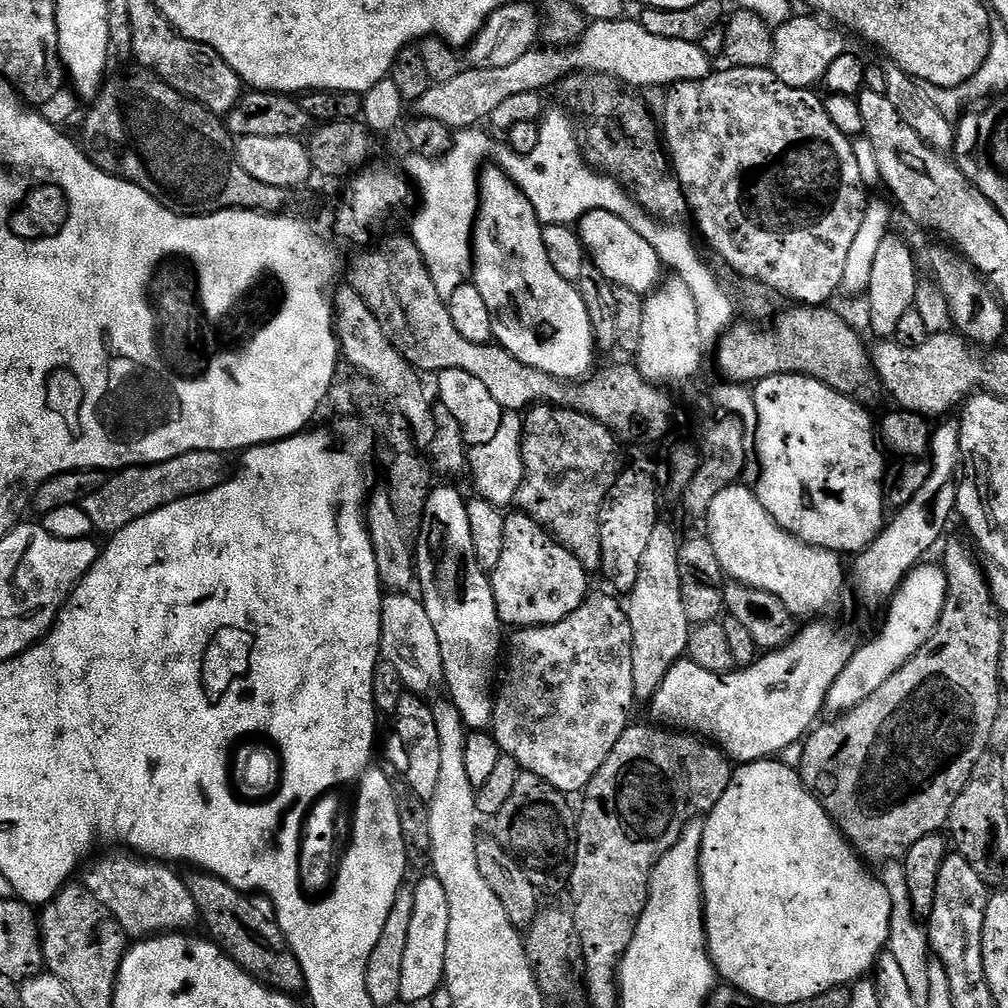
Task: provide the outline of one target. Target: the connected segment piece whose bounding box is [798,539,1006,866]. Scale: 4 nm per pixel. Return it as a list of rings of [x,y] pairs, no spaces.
[[[967,539],[966,541],[950,540],[943,545],[944,560],[942,559],[942,567],[948,583],[946,606],[942,606],[942,618],[938,618],[938,626],[932,631],[928,641],[918,650],[918,654],[914,654],[914,658],[910,658],[910,662],[906,662],[906,666],[890,674],[890,678],[886,678],[886,682],[882,682],[882,686],[878,686],[878,690],[874,690],[874,694],[870,694],[866,702],[858,702],[858,706],[854,706],[849,712],[841,712],[835,718],[828,718],[832,720],[826,721],[824,725],[821,723],[813,727],[803,741],[804,753],[798,771],[802,782],[808,788],[808,793],[819,802],[822,810],[826,810],[826,814],[836,824],[837,830],[843,834],[844,839],[856,849],[857,853],[865,861],[873,865],[876,863],[876,866],[899,861],[910,850],[910,846],[918,842],[918,838],[926,838],[930,834],[940,832],[947,825],[950,810],[958,799],[958,794],[962,794],[966,782],[970,782],[978,758],[982,758],[982,754],[989,751],[991,744],[988,743],[992,740],[992,731],[995,730],[996,719],[1000,716],[1000,691],[1002,691],[1000,659],[1002,646],[1006,642],[1005,621],[1000,611],[994,606],[994,598],[990,598],[990,586],[984,577],[981,561],[976,561],[977,553],[973,545]]]

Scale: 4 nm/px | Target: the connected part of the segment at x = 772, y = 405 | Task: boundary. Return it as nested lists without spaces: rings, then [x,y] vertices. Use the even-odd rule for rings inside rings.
[[[795,374],[757,380],[754,395],[758,410],[754,452],[760,455],[760,485],[755,485],[754,491],[764,509],[791,536],[815,548],[859,554],[870,547],[886,523],[886,481],[878,432],[864,409],[867,407],[812,376]]]

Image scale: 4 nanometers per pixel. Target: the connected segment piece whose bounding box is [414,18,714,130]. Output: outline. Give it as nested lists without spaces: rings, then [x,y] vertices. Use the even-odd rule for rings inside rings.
[[[621,18],[618,20],[594,20],[585,27],[583,36],[571,46],[537,46],[528,52],[518,62],[510,62],[510,66],[494,66],[493,68],[465,67],[456,78],[450,82],[433,84],[422,98],[414,102],[417,117],[425,116],[437,122],[442,122],[451,130],[462,128],[475,128],[483,125],[494,114],[494,109],[505,98],[514,94],[526,94],[527,92],[543,93],[544,88],[559,85],[567,76],[577,72],[603,72],[606,76],[612,76],[621,84],[632,90],[640,88],[660,88],[681,84],[687,80],[701,80],[711,76],[714,71],[714,60],[707,56],[699,44],[690,42],[674,42],[674,38],[658,38],[646,30],[639,19]]]

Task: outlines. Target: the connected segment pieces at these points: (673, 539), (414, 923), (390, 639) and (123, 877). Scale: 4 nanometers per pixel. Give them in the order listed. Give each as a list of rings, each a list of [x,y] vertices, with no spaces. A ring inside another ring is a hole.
[[[656,523],[654,535],[646,546],[646,555],[642,557],[638,582],[634,582],[631,592],[626,596],[626,611],[632,631],[632,694],[637,701],[651,702],[658,686],[662,686],[662,678],[670,674],[677,662],[685,659],[688,650],[690,625],[686,618],[686,606],[682,606],[678,566],[681,539],[681,533],[676,533],[670,525]]]
[[[434,874],[425,875],[425,880],[420,880],[411,889],[414,894],[414,915],[410,917],[410,935],[406,941],[406,954],[402,957],[402,986],[400,987],[400,1000],[408,1004],[420,1004],[431,1001],[434,993],[441,991],[444,983],[444,967],[446,966],[446,934],[450,934],[450,902],[446,899],[446,889],[442,886],[442,882],[438,882],[438,878]]]
[[[408,592],[384,596],[380,654],[384,662],[398,670],[398,677],[409,693],[427,697],[428,692],[444,684],[442,646],[438,646],[438,633],[430,623],[430,614],[426,614],[423,599],[413,596]]]
[[[139,854],[124,855],[128,856],[104,856],[101,860],[94,861],[88,869],[87,867],[83,869],[85,872],[82,877],[84,887],[90,890],[90,894],[100,899],[102,906],[106,906],[106,910],[110,910],[112,919],[119,922],[120,929],[132,938],[147,938],[191,929],[188,927],[194,922],[197,923],[198,913],[194,898],[191,897],[188,889],[187,879],[183,875],[179,876],[172,869],[175,867],[167,863],[157,862]]]

